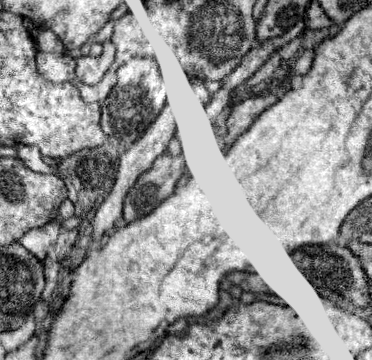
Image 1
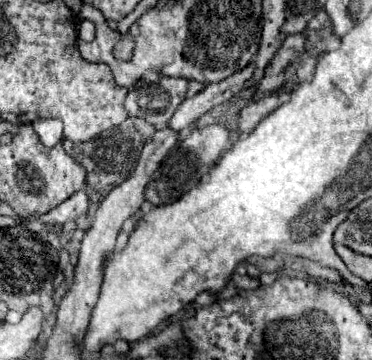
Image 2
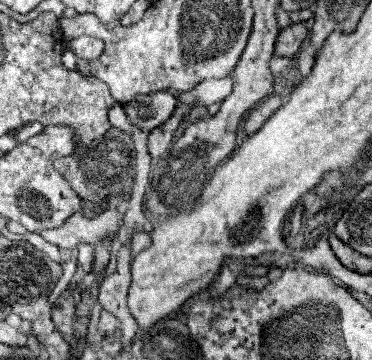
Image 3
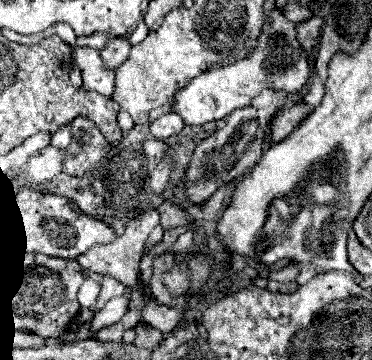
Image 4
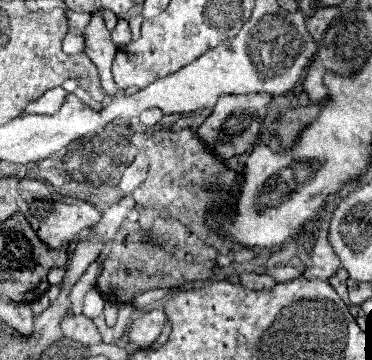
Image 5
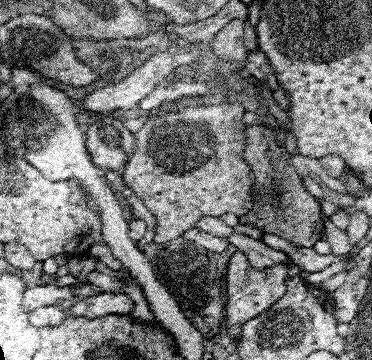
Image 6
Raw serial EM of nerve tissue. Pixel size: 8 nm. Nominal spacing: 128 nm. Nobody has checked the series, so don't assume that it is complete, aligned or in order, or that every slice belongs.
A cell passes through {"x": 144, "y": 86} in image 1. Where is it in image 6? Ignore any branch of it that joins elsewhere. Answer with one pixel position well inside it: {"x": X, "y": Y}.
{"x": 137, "y": 227}

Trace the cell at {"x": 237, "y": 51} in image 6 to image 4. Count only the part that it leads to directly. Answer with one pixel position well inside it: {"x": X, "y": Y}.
{"x": 367, "y": 263}

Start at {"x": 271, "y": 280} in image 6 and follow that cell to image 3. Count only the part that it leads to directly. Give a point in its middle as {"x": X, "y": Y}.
{"x": 25, "y": 186}

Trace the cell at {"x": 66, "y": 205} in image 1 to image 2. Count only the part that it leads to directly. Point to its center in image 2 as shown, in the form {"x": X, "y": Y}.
{"x": 77, "y": 204}

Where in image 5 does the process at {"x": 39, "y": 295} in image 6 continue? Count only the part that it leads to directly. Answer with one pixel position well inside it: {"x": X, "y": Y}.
{"x": 98, "y": 44}

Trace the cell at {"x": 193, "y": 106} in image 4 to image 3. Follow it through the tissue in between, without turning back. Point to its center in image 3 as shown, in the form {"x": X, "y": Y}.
{"x": 215, "y": 90}

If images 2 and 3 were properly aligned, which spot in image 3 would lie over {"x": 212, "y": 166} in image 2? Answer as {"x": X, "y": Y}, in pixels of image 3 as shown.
{"x": 206, "y": 172}

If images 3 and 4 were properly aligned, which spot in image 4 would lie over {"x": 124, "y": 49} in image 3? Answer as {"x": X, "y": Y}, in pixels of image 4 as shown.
{"x": 134, "y": 66}

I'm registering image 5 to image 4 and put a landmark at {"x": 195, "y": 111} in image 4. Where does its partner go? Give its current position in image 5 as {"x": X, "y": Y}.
{"x": 184, "y": 98}

